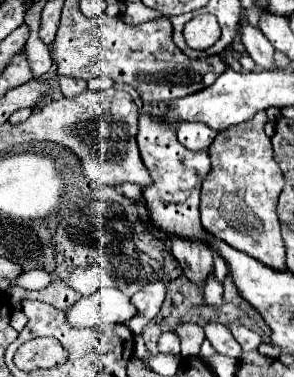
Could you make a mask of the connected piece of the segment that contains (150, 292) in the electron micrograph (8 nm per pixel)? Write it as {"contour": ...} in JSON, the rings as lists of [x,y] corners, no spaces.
{"contour":[[[151,279],[149,283],[145,283],[133,297],[133,305],[139,309],[139,315],[129,319],[125,325],[135,333],[141,335],[141,331],[145,329],[145,325],[157,315],[157,311],[161,309],[163,301],[165,301],[165,293],[167,287],[161,279]]]}

